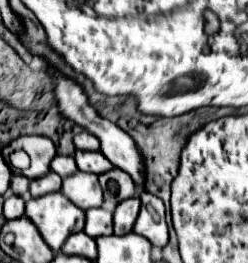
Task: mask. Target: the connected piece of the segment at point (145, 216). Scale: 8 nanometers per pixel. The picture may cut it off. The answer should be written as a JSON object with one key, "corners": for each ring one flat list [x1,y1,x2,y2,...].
{"corners":[[139,192,141,196,141,212,135,222,133,232,145,236,153,246,165,246,169,240,169,230,165,222,165,206,163,200,149,192]]}

